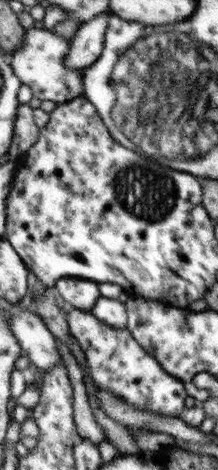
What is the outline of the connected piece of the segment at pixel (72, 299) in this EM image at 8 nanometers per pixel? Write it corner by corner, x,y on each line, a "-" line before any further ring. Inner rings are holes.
63,277
55,283
54,289
58,290
66,307
85,312
90,312
101,296
96,282
78,277

